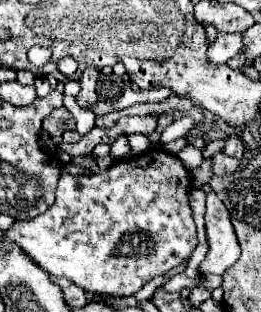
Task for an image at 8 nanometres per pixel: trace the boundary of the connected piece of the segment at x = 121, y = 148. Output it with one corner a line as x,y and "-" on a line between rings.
116,137
116,147
112,147
112,153
110,153
110,155
112,155
116,161
120,161
120,159
132,157
134,153
132,153
126,137

